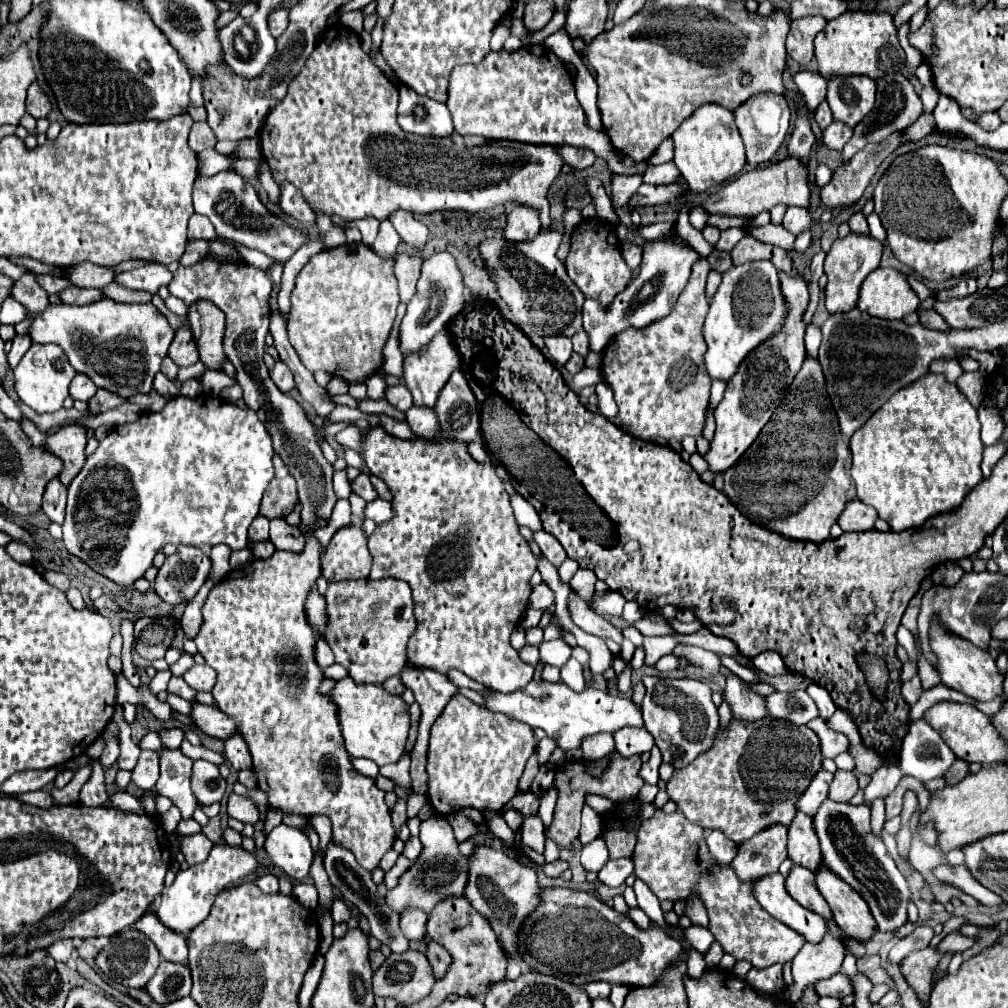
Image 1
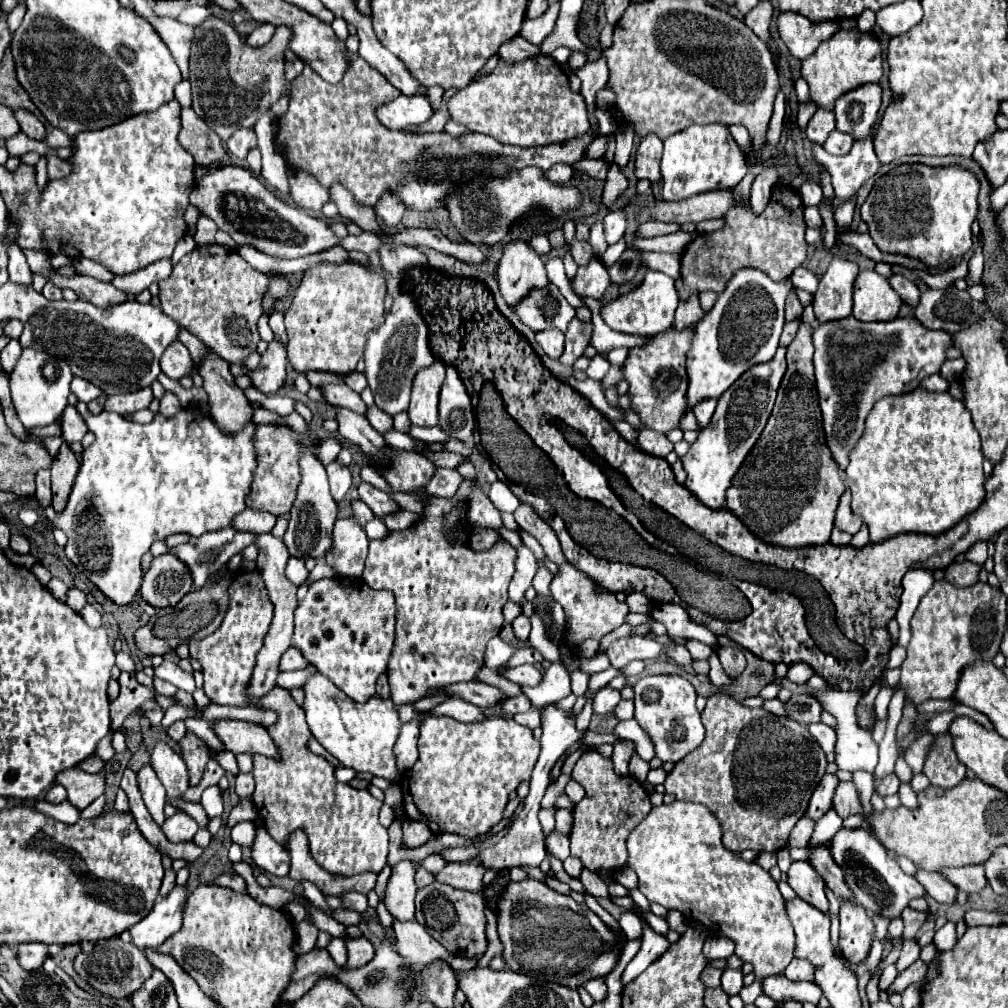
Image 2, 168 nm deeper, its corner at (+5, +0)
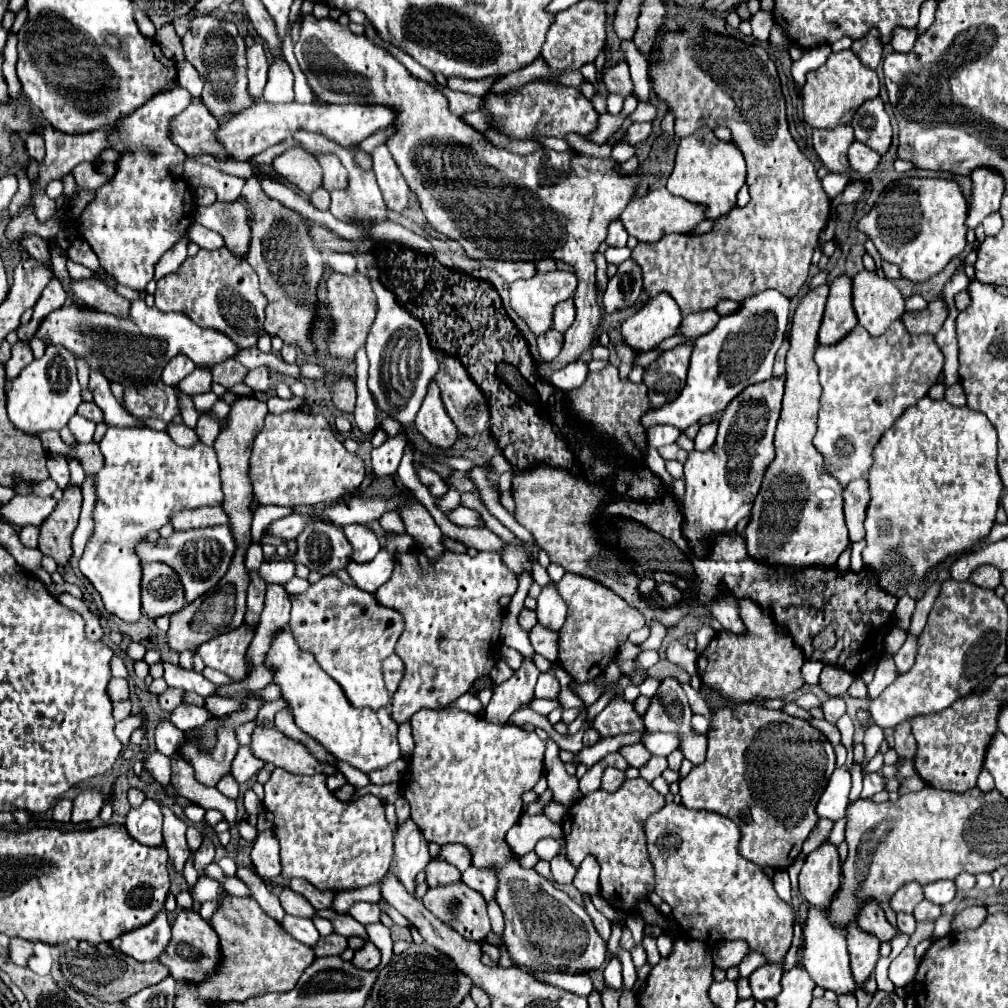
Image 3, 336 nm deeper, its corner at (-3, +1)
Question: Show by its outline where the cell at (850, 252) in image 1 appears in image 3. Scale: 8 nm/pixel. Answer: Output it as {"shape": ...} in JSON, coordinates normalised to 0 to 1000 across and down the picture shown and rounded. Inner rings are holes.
{"shape":[[[833,273],[823,281],[823,293],[819,299],[819,309],[815,316],[815,324],[812,330],[812,340],[829,340],[833,338],[845,324],[851,322],[851,316],[845,309],[845,277],[841,273]]]}

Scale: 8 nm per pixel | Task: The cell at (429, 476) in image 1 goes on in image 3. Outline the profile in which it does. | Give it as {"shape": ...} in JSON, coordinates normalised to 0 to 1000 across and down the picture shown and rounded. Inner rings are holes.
{"shape":[[[440,545],[438,551],[433,555],[433,557],[427,557],[425,551],[421,551],[419,547],[405,547],[405,549],[399,549],[393,553],[393,559],[391,559],[391,566],[389,566],[389,572],[379,578],[375,582],[375,586],[371,588],[373,594],[381,600],[381,602],[389,602],[393,604],[395,608],[399,608],[401,612],[401,628],[397,630],[395,638],[393,638],[393,650],[399,654],[401,658],[401,672],[395,680],[395,686],[389,689],[389,713],[393,713],[393,717],[401,717],[405,715],[413,705],[417,703],[438,703],[442,701],[444,697],[448,697],[452,691],[456,691],[458,688],[462,688],[466,682],[468,682],[468,676],[478,672],[478,670],[484,670],[486,664],[492,660],[492,656],[496,654],[494,650],[494,642],[496,642],[496,616],[498,616],[498,610],[500,610],[500,602],[496,600],[496,594],[498,592],[508,592],[512,588],[512,582],[514,582],[514,576],[512,576],[512,570],[500,563],[500,557],[496,555],[494,549],[474,549],[472,553],[466,553],[464,549],[450,549],[446,545]]]}

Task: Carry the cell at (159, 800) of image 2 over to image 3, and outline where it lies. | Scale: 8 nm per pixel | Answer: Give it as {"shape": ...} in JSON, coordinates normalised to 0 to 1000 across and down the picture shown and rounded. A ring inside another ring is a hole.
{"shape":[[[157,797],[157,799],[163,809],[163,838],[167,842],[169,852],[173,854],[173,862],[177,866],[181,866],[183,856],[188,848],[188,842],[185,838],[185,830],[183,830],[187,818],[177,809],[173,809],[173,805],[167,799],[163,799],[163,797]]]}

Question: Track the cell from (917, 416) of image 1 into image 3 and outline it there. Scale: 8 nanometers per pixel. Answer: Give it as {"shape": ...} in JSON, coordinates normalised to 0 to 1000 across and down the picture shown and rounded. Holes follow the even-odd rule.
{"shape":[[[919,392],[913,400],[909,400],[909,404],[901,404],[901,408],[897,408],[897,412],[893,412],[893,416],[889,416],[887,424],[883,424],[875,432],[873,439],[867,443],[865,463],[861,467],[861,489],[863,489],[863,499],[859,505],[859,519],[857,519],[861,541],[855,547],[857,563],[871,566],[873,582],[877,582],[881,588],[885,588],[889,592],[895,592],[897,588],[901,588],[903,592],[915,590],[915,586],[919,584],[917,582],[919,568],[923,564],[927,564],[933,557],[937,557],[940,551],[960,547],[968,539],[968,535],[972,537],[974,533],[978,533],[982,529],[982,525],[988,517],[988,505],[990,505],[990,499],[994,493],[994,477],[992,477],[992,471],[988,465],[988,428],[986,428],[982,416],[976,414],[972,408],[964,408],[960,404],[948,404],[948,402],[942,402],[938,396],[929,398]]]}

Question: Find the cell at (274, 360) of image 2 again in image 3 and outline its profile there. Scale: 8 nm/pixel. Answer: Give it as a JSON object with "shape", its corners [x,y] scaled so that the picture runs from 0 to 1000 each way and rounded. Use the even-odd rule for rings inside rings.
{"shape":[[[264,364],[250,366],[250,368],[246,368],[242,380],[248,382],[252,388],[266,388],[266,384],[268,384],[268,368]]]}

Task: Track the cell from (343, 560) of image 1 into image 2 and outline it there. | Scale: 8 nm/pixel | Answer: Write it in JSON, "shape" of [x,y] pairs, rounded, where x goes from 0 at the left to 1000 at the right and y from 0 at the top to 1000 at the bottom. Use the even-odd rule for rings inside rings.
{"shape":[[[351,514],[333,516],[331,542],[323,558],[343,573],[357,573],[365,550],[365,532]]]}

